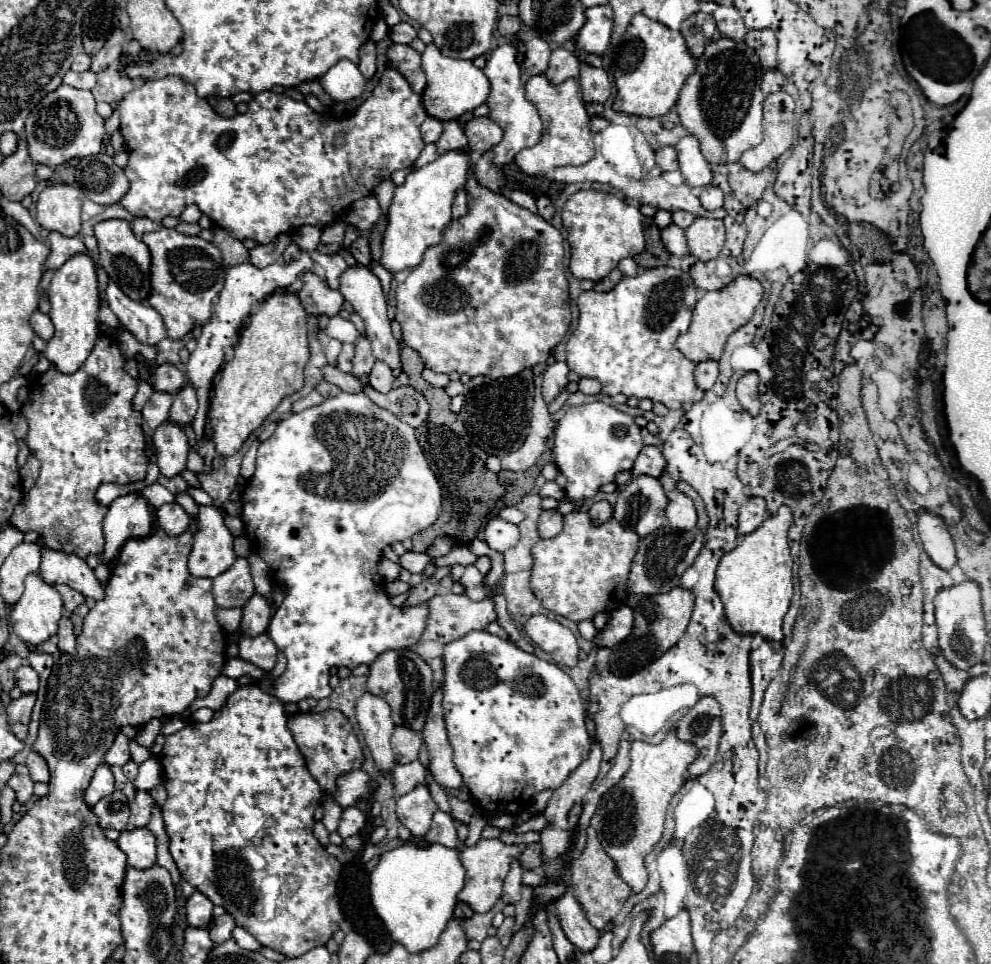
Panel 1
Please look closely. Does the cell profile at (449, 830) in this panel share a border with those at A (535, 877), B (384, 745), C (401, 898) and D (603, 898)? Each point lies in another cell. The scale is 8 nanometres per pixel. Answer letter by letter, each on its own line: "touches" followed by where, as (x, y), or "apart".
A: apart
B: apart
C: touches (443, 845)
D: apart

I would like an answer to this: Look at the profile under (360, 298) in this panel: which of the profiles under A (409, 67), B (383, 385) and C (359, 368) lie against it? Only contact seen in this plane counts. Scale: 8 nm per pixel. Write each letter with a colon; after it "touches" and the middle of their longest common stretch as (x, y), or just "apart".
A: apart
B: touches (384, 363)
C: touches (370, 347)

